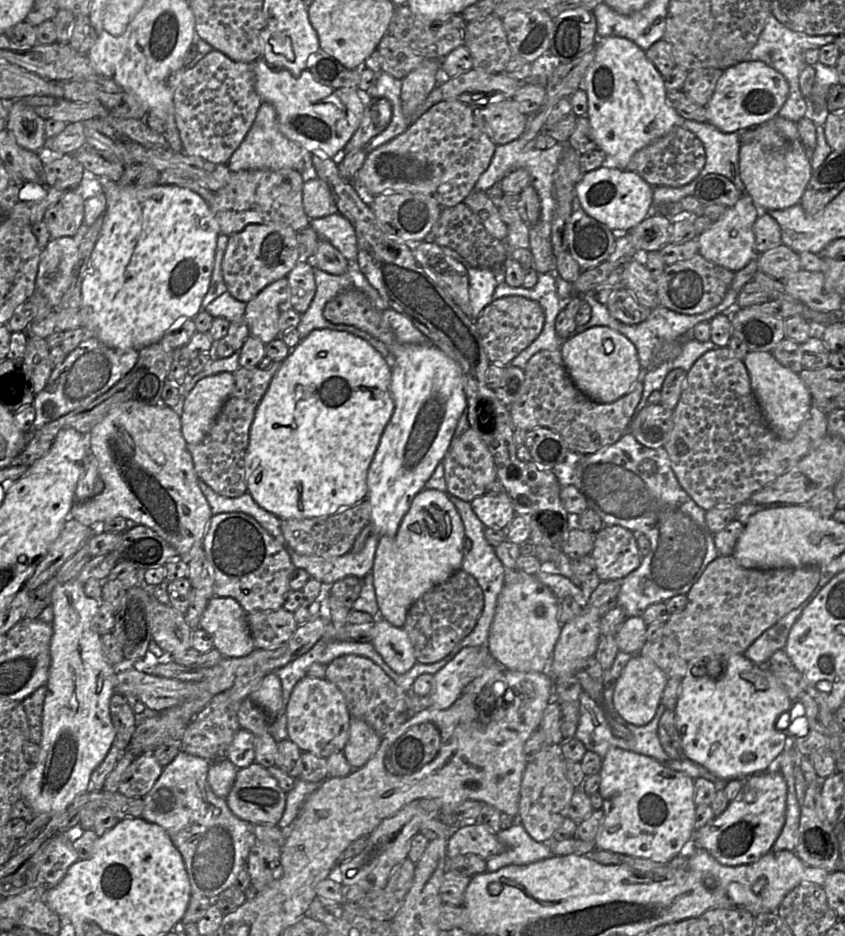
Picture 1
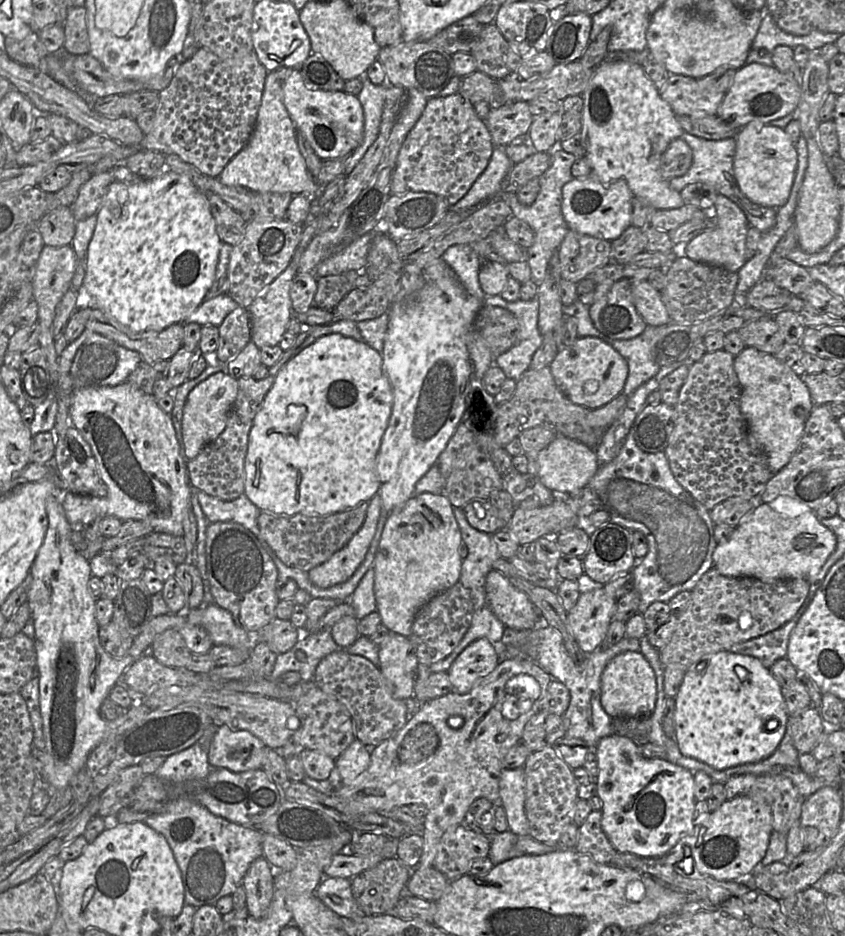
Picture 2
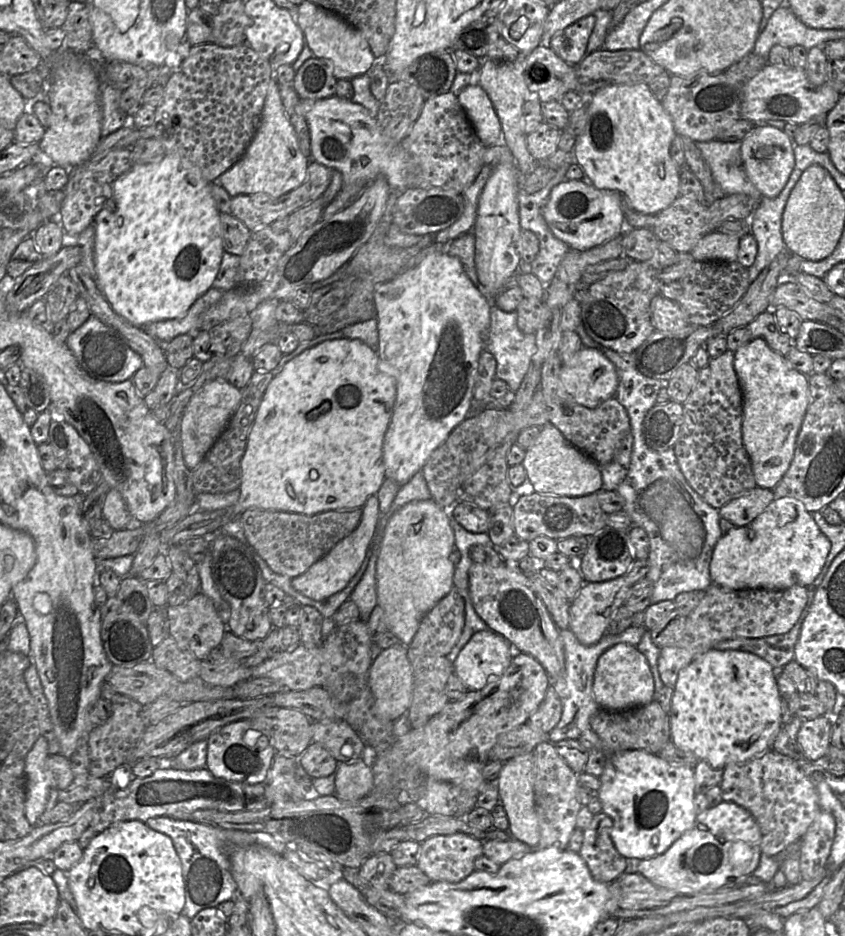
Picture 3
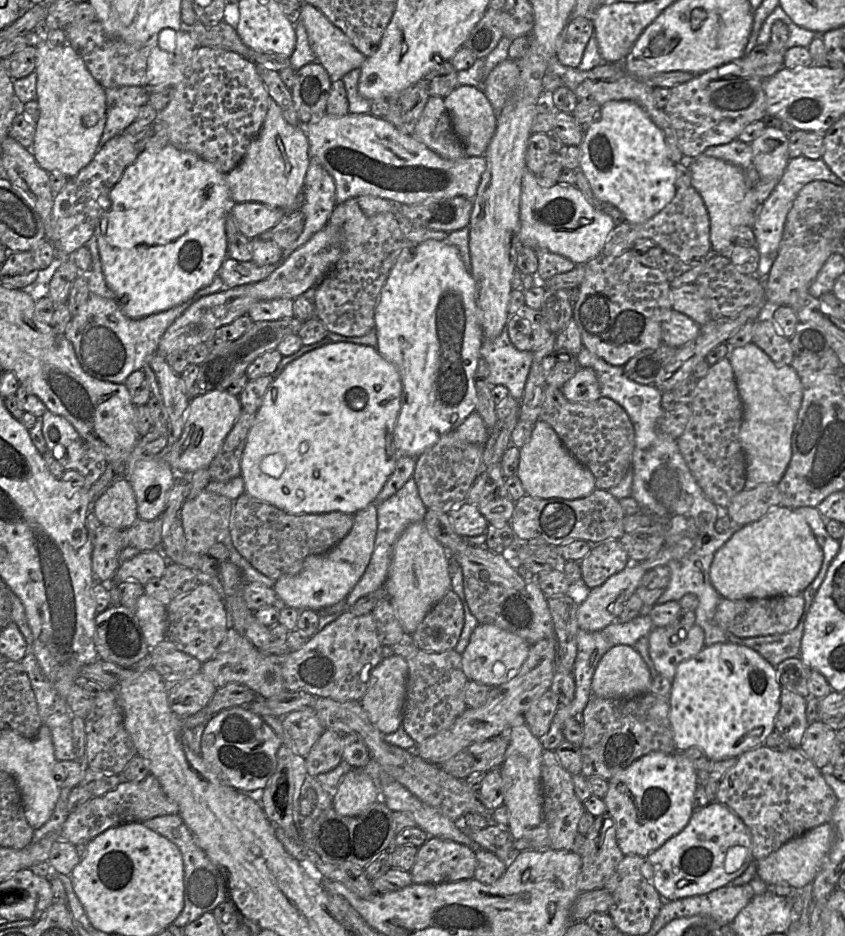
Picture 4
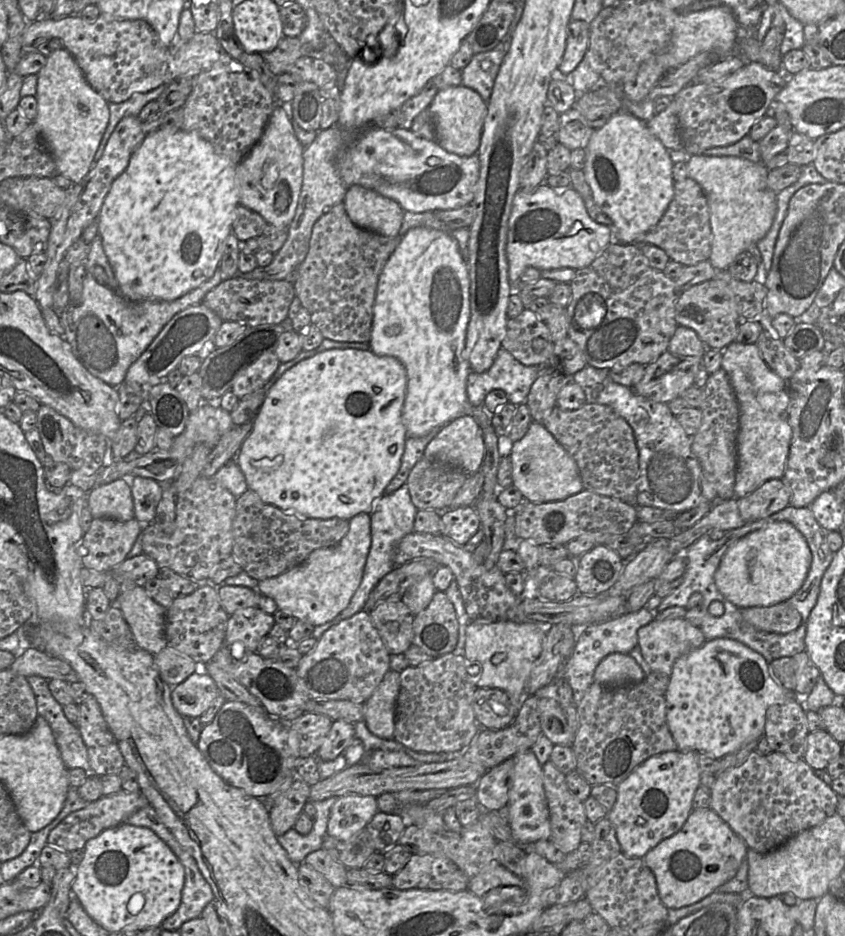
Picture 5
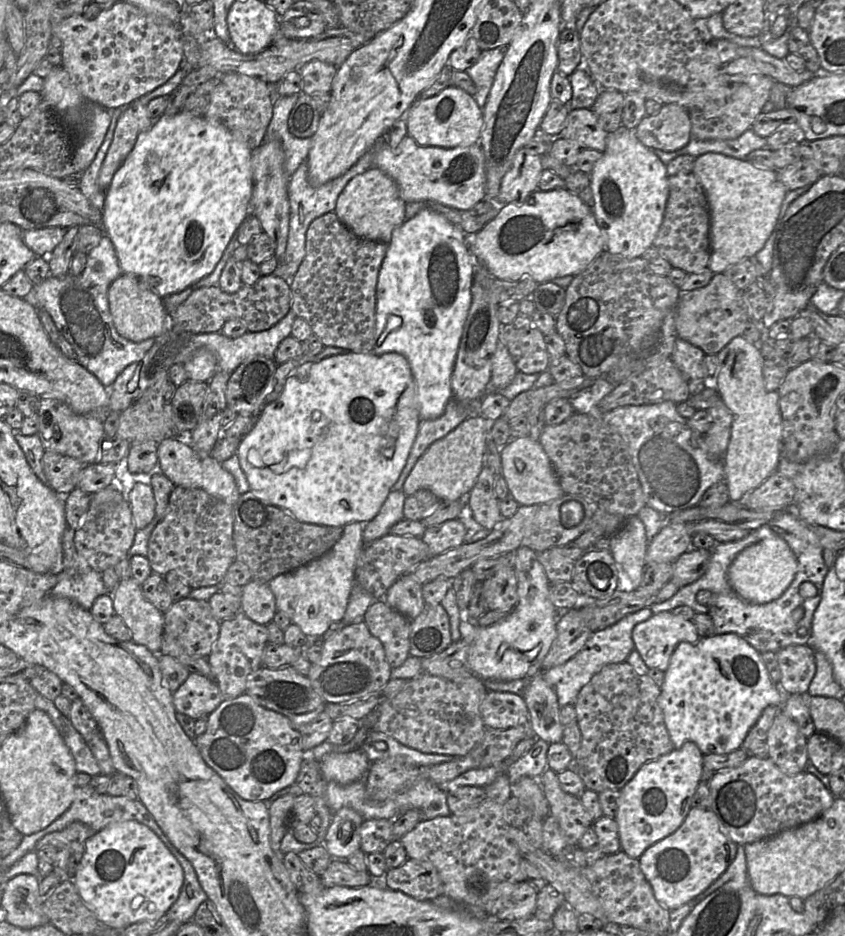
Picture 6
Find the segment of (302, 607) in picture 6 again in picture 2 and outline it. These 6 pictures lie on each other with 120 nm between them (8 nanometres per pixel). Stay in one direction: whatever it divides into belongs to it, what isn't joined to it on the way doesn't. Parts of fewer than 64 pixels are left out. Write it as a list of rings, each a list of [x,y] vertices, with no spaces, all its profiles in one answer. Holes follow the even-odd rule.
[[[379,495],[368,502],[364,523],[349,542],[327,561],[309,570],[310,582],[319,588],[329,588],[348,580],[363,562],[375,535],[382,504]]]

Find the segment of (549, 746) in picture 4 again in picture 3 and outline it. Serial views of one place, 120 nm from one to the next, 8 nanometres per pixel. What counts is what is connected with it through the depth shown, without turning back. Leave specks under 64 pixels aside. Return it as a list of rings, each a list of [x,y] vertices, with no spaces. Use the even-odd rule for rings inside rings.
[[[630,626],[620,634],[606,633],[596,644],[581,644],[574,633],[567,630],[560,630],[559,634],[562,639],[565,653],[565,671],[555,679],[550,679],[562,703],[562,715],[557,725],[550,731],[548,741],[551,743],[559,742],[566,739],[578,740],[580,735],[590,727],[590,719],[600,707],[595,702],[592,686],[594,673],[600,656],[612,646],[619,643],[625,643],[637,646],[645,633],[645,626]]]

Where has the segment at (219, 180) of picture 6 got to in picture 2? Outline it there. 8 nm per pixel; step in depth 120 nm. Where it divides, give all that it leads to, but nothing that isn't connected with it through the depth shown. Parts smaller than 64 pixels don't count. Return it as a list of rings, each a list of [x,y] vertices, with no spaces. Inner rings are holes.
[[[164,169],[148,179],[141,179],[130,183],[111,182],[104,196],[103,204],[96,215],[95,229],[85,257],[85,276],[82,286],[84,301],[87,305],[94,305],[101,309],[106,315],[109,315],[133,333],[151,330],[161,331],[173,324],[183,323],[184,319],[204,301],[206,293],[214,282],[221,246],[215,220],[204,193],[186,175]]]

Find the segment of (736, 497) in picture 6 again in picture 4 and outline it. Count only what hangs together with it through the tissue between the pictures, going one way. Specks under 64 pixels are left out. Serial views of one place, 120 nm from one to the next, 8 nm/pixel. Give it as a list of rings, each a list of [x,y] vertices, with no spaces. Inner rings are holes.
[[[753,342],[732,348],[728,359],[742,402],[739,440],[746,462],[744,489],[752,489],[761,483],[778,484],[792,456],[792,435],[803,397],[800,377],[792,366],[774,363]]]

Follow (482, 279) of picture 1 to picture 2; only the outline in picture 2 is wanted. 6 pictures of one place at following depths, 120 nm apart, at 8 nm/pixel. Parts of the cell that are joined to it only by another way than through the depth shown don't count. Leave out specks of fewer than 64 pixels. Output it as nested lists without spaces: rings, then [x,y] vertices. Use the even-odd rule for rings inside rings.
[[[468,244],[453,245],[442,256],[443,261],[455,272],[467,293],[485,301],[486,295],[479,282],[479,272],[483,261]]]

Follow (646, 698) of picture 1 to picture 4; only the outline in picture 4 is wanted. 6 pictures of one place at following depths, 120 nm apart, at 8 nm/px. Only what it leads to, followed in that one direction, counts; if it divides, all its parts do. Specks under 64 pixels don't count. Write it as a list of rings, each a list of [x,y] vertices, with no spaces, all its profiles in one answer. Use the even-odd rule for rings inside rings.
[[[616,645],[600,659],[592,678],[592,694],[601,698],[630,698],[650,693],[652,676],[634,646]]]

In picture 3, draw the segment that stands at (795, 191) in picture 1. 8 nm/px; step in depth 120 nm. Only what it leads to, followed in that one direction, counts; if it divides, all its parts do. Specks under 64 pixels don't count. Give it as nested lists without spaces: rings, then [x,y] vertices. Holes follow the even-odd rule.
[[[755,126],[741,144],[743,166],[749,180],[763,197],[778,196],[795,166],[794,143],[782,130],[771,126]]]

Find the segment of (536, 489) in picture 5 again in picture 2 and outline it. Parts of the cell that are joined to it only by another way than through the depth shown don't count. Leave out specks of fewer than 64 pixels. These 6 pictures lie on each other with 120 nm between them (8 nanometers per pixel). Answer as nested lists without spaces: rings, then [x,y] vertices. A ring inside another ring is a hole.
[[[558,434],[537,457],[536,475],[540,481],[557,496],[572,498],[587,487],[599,469],[596,452],[576,440]]]

